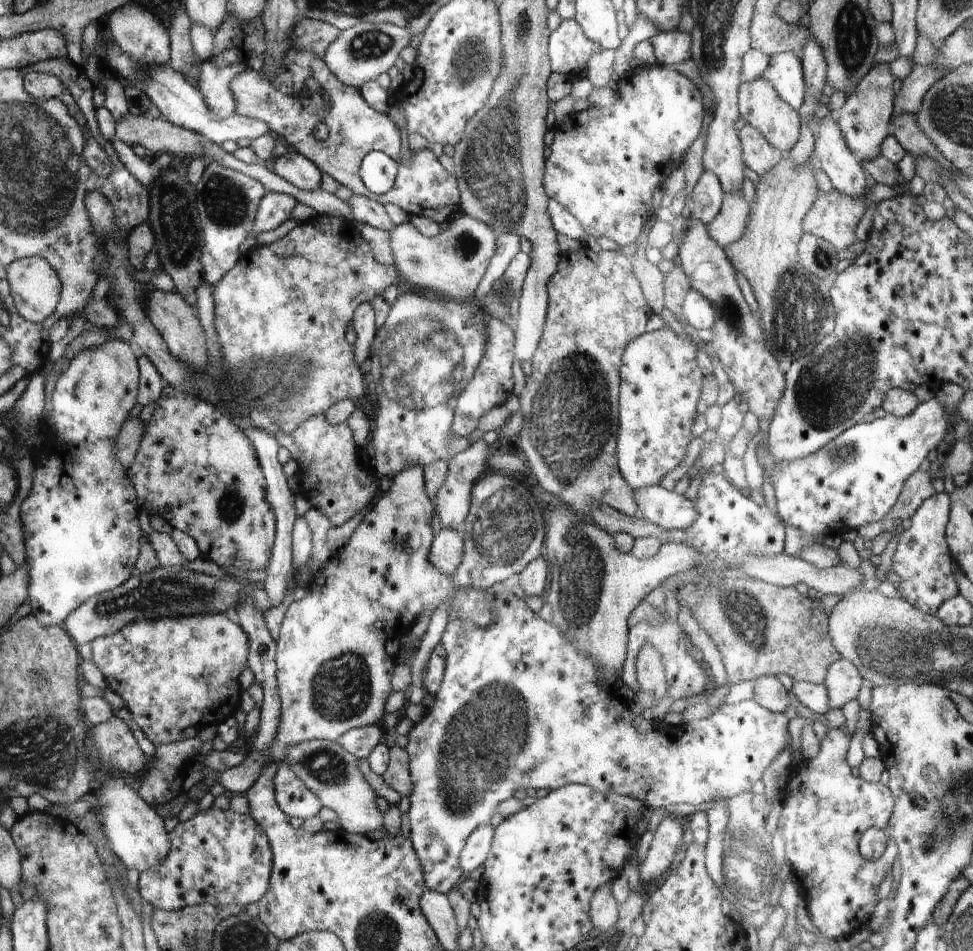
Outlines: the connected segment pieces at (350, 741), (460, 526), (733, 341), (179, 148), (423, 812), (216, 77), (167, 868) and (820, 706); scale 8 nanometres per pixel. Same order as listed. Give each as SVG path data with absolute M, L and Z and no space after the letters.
M370 725L346 731L337 741L354 756L367 758L383 737L383 726Z
M480 438L465 451L459 452L453 459L449 460L446 478L435 494L436 508L439 511L439 518L443 527L463 532L465 520L469 513L472 487L480 480L480 474L487 470L489 458L489 445L483 438Z
M690 215L685 222L682 240L679 244L679 256L677 258L681 262L685 274L689 276L691 286L699 290L706 298L714 301L714 304L717 304L719 319L712 328L715 339L711 343L718 353L722 370L734 382L735 392L748 400L749 410L758 418L772 417L785 389L785 373L779 369L779 362L765 344L761 320L750 311L748 303L746 303L738 287L735 277L737 271L729 261L727 250L723 249L715 241L715 238L710 236L707 226L697 216Z
M128 113L115 126L115 136L124 144L138 144L148 151L150 157L158 154L180 154L180 156L204 157L200 136L188 129L176 126L162 118Z
M503 583L493 584L485 589L485 594L490 601L493 601L491 624L479 627L470 621L461 622L460 619L448 621L441 638L447 656L447 668L444 671L443 682L440 683L439 690L434 694L434 705L425 712L421 720L414 724L412 730L407 734L408 742L405 751L409 756L409 769L413 782L408 810L411 828L409 839L422 862L426 889L447 894L454 888L454 885L462 878L463 870L459 865L459 856L462 854L463 847L466 846L466 840L481 824L489 822L499 802L509 799L513 796L513 792L520 788L522 790L524 788L534 788L534 790L548 788L551 791L578 782L578 784L588 785L598 792L612 791L635 796L635 799L643 802L647 808L656 810L663 810L670 804L700 806L708 801L729 799L741 792L751 791L754 784L763 777L764 771L771 766L772 761L778 759L789 748L791 736L788 717L784 713L775 713L764 708L754 699L736 704L722 704L708 718L684 722L681 726L670 726L668 723L647 720L640 715L640 712L632 712L632 704L634 704L632 699L625 700L616 688L612 688L612 684L608 684L608 677L603 673L599 662L594 662L586 649L580 650L579 646L567 639L564 632L558 629L554 623L544 621L536 613L533 613L526 606L526 601L520 599L512 589Z
M210 60L201 62L197 87L215 117L225 119L236 112L236 100L230 85L235 76L246 68L246 64L219 67Z
M212 806L206 811L199 810L188 820L179 821L169 836L171 852L163 864L155 871L139 875L138 892L154 910L175 911L206 903L216 907L238 905L244 908L251 902L258 902L266 894L273 869L273 852L267 833L249 814L241 815L230 808L220 810Z
M785 680L795 701L809 708L814 714L826 714L829 708L829 696L824 683L814 684L808 681Z

